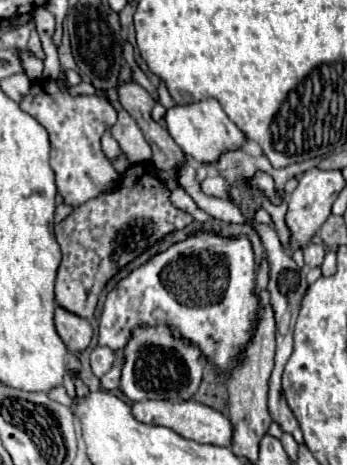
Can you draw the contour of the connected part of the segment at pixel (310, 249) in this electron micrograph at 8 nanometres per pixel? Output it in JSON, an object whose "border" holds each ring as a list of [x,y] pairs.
{"border":[[[307,244],[303,248],[305,252],[305,264],[307,266],[321,266],[323,264],[323,256],[325,256],[325,246],[319,246],[319,244]]]}

